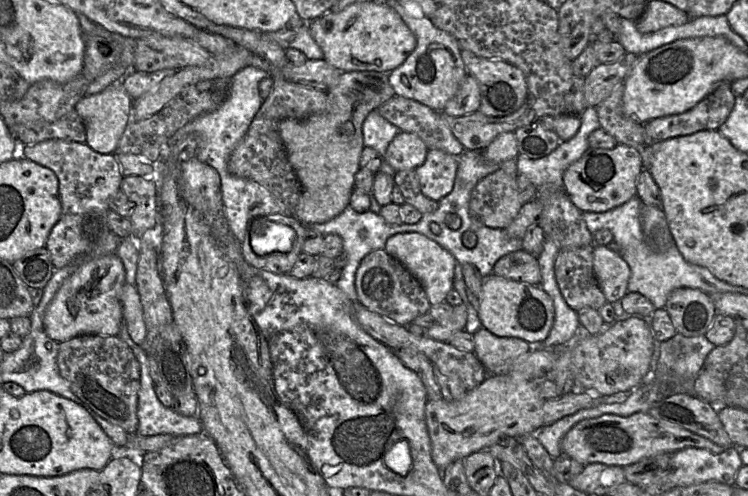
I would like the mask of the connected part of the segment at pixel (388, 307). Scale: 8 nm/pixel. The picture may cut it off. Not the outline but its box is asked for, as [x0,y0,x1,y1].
[355,250,431,326]

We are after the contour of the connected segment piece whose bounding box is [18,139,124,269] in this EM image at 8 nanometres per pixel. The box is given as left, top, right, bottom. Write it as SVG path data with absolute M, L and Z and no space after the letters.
M60 139L20 145L18 155L49 168L58 178L61 216L46 242L53 266L61 269L76 259L88 259L92 249L112 232L107 225L109 203L124 177L116 155L98 153L86 143Z

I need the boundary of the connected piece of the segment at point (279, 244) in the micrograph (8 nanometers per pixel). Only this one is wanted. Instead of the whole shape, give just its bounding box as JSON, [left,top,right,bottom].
[250,217,294,256]

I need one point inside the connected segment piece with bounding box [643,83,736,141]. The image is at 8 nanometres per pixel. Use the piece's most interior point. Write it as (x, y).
(711, 112)

